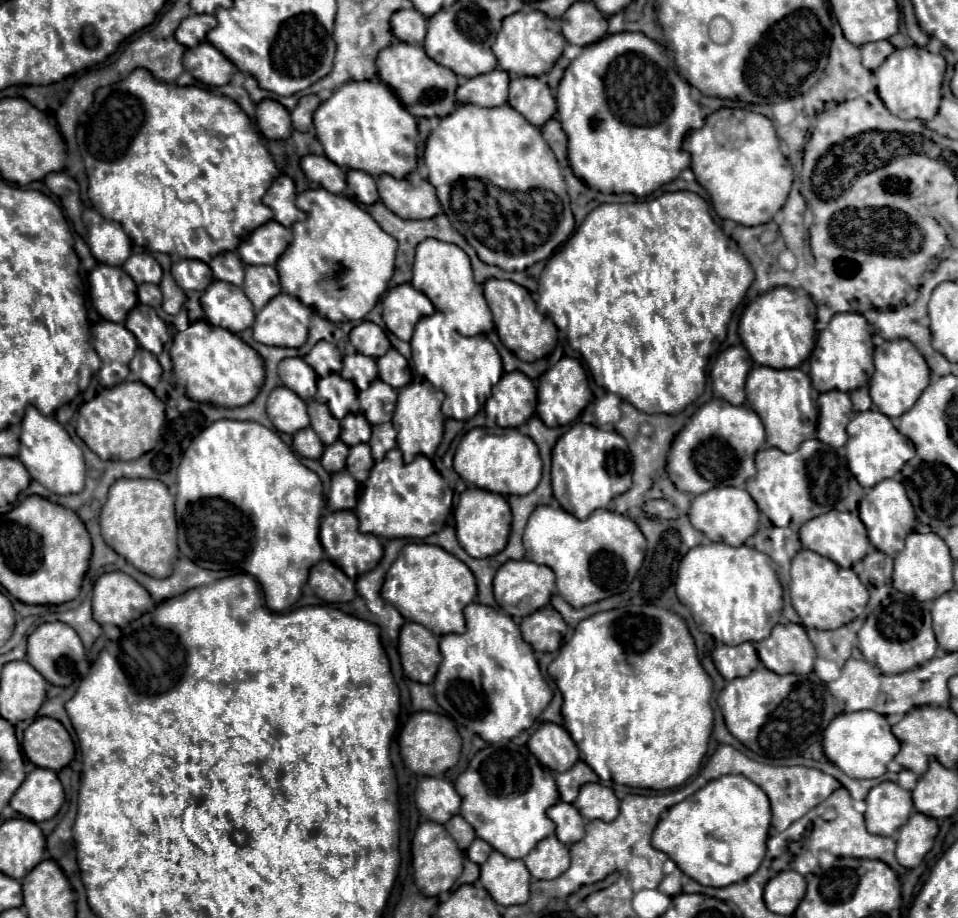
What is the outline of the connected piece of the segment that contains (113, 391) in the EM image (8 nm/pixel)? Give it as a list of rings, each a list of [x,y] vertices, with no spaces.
[[[124,381],[116,387],[102,389],[92,401],[80,407],[76,433],[100,459],[132,461],[156,445],[164,419],[164,403],[152,389],[140,381]]]

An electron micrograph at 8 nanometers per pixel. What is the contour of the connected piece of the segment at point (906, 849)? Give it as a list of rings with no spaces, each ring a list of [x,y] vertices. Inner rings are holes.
[[[914,813],[908,823],[896,835],[896,859],[902,867],[918,867],[924,855],[934,847],[934,839],[938,835],[936,819]]]

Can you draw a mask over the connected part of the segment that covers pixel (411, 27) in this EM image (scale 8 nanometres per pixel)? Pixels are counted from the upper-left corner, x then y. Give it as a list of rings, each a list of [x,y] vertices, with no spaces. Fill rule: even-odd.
[[[402,9],[392,15],[392,33],[404,43],[422,43],[426,25],[426,17],[416,9]]]

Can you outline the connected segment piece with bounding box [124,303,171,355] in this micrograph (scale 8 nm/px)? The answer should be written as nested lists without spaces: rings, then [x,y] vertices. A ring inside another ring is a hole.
[[[138,303],[128,313],[124,325],[126,325],[126,329],[130,329],[136,335],[140,347],[154,355],[160,355],[164,344],[171,339],[166,323],[156,315],[156,311],[152,307],[142,305],[142,303]]]

